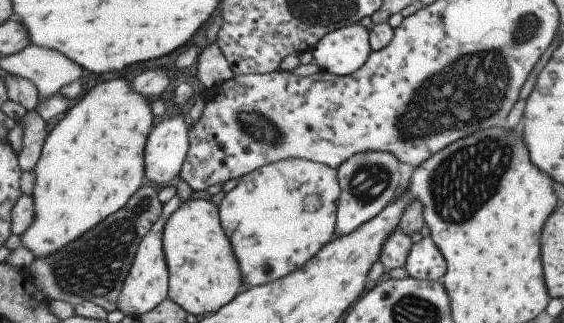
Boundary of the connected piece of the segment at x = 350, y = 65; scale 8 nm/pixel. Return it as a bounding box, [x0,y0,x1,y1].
[312,23,372,76]

